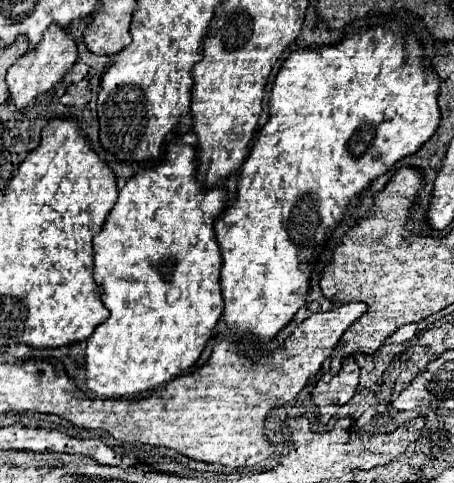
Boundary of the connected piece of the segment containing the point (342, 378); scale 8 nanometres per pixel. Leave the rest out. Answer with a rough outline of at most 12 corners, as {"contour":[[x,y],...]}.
{"contour":[[354,356],[312,392],[324,424],[354,396],[360,368]]}

